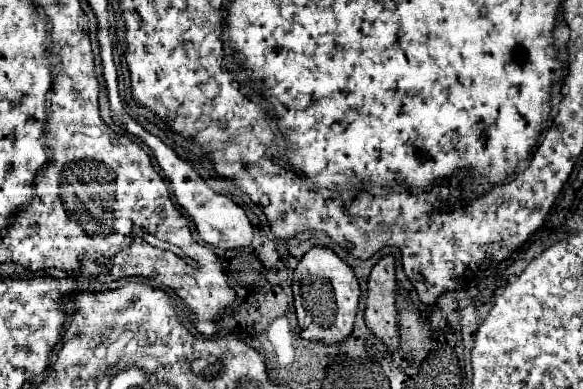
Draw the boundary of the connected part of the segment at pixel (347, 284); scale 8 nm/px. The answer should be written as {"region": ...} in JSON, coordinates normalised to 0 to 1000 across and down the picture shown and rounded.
{"region":[[[540,630],[513,666],[503,702],[503,758],[520,871],[544,871],[568,887],[599,866],[619,748],[605,692],[575,645]]]}

